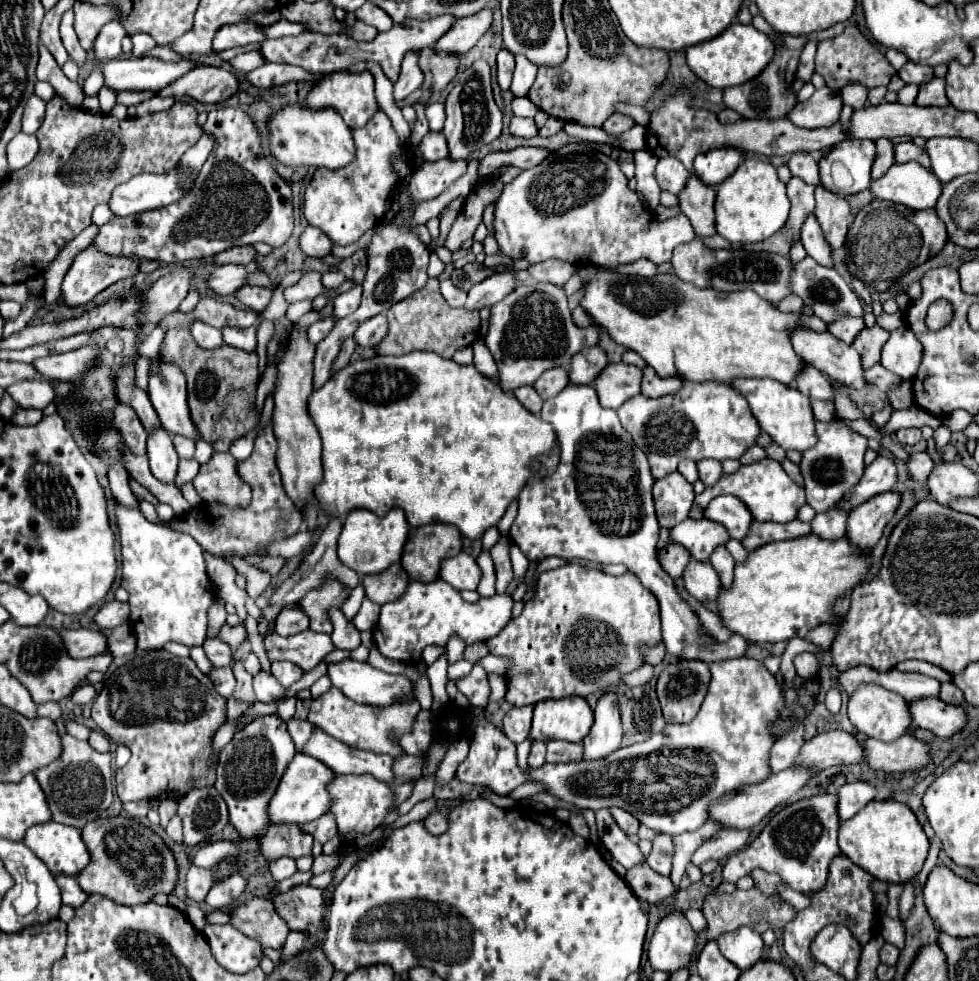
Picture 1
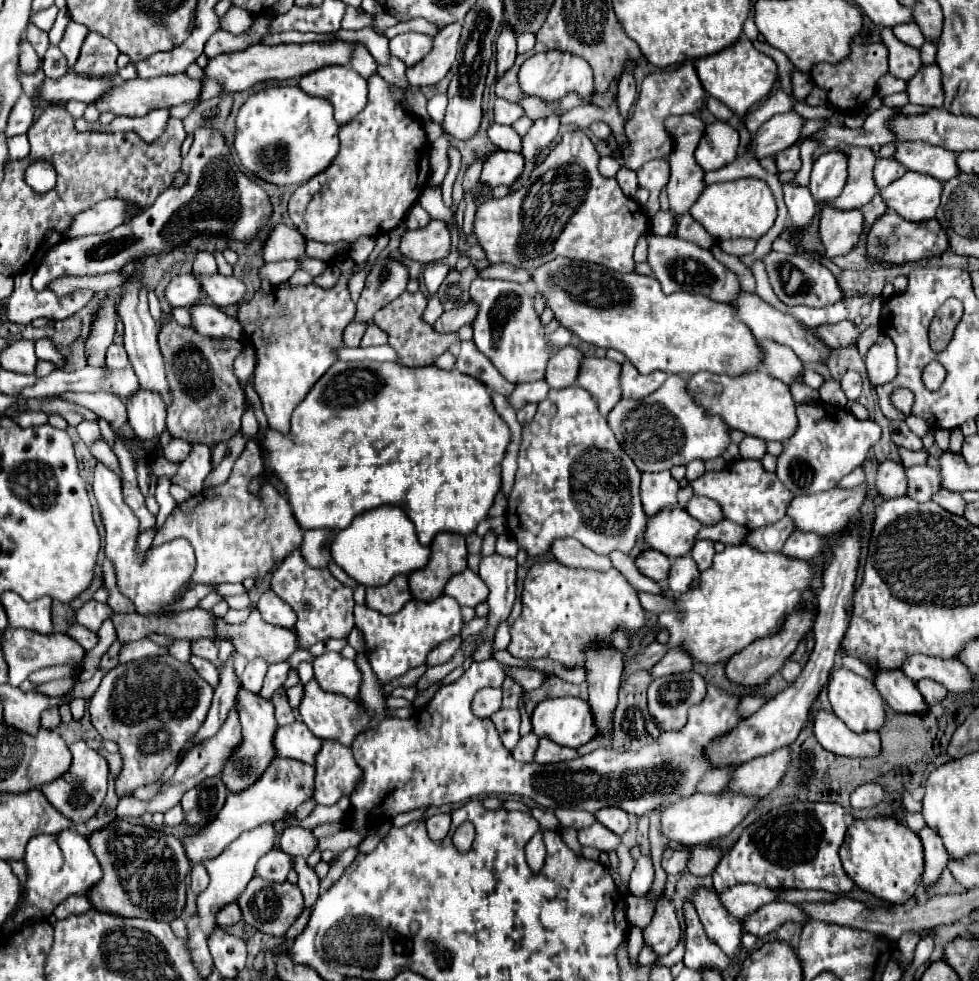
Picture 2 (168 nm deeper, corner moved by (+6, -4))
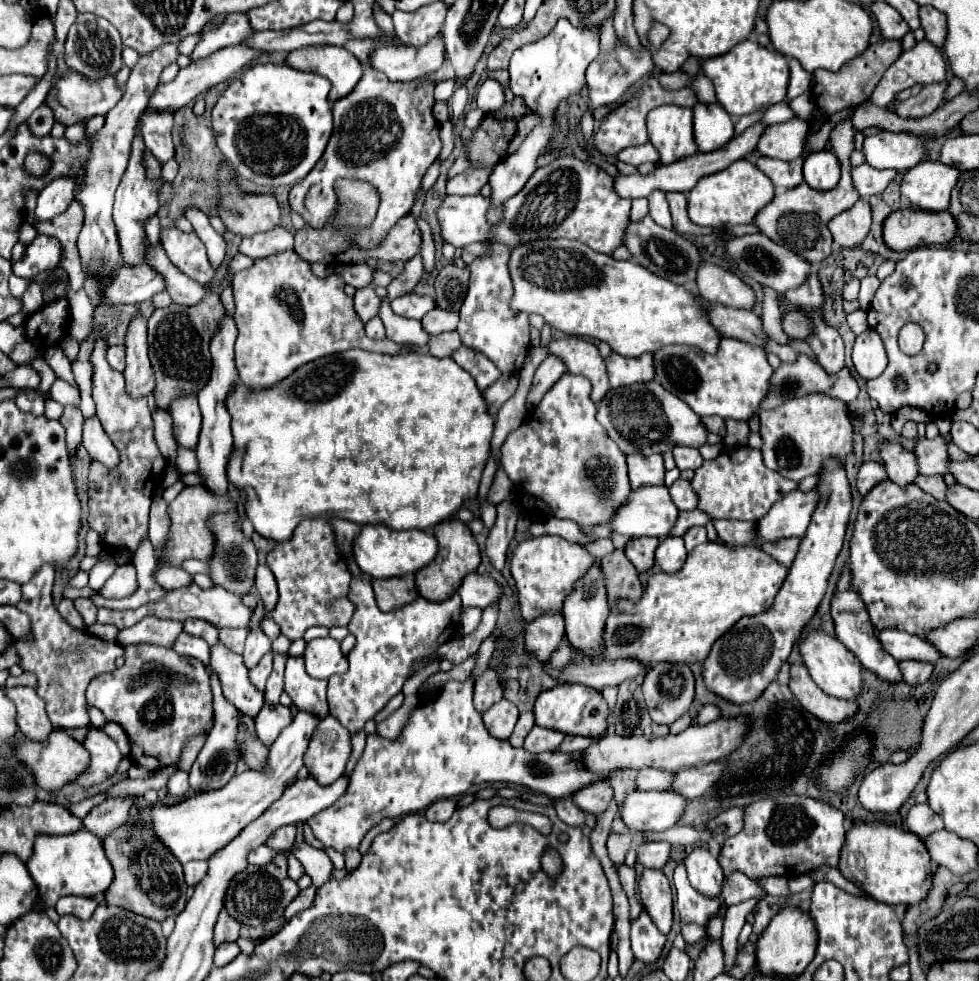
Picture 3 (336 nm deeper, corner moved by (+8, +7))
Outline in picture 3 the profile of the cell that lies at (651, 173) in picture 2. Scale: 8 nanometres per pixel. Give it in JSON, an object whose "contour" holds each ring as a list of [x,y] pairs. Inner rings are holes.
{"contour":[[[652,143],[646,145],[638,145],[638,147],[628,147],[624,151],[618,153],[618,159],[630,165],[642,165],[642,163],[658,163],[660,153],[656,151],[656,147],[652,147]]]}

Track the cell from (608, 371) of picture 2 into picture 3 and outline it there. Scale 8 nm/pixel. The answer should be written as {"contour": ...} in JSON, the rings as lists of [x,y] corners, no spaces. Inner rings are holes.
{"contour":[[[564,337],[550,341],[550,353],[564,359],[568,373],[584,375],[592,383],[592,401],[600,403],[610,389],[604,357],[598,347],[582,337]]]}

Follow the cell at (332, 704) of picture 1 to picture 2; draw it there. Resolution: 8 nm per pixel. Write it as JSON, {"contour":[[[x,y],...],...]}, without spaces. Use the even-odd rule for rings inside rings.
{"contour":[[[308,682],[304,686],[304,696],[302,702],[298,706],[302,722],[310,728],[312,734],[316,734],[318,738],[332,738],[332,740],[340,740],[344,746],[350,746],[354,742],[354,738],[366,728],[366,724],[370,722],[370,718],[364,714],[364,710],[360,706],[356,706],[356,702],[352,702],[350,698],[342,698],[338,694],[330,694],[324,692],[318,682]]]}

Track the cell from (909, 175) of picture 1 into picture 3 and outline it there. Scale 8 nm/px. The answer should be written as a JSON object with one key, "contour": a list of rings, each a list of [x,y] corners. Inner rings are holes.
{"contour":[[[924,161],[908,169],[900,183],[900,195],[922,211],[946,211],[950,191],[960,171],[940,161]]]}

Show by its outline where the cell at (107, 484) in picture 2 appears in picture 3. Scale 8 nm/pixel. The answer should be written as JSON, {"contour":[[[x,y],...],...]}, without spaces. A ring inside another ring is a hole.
{"contour":[[[96,417],[84,421],[82,443],[84,443],[86,451],[90,453],[90,457],[92,457],[94,461],[102,463],[102,465],[108,467],[108,469],[118,467],[118,463],[120,463],[118,451],[116,451],[116,447],[112,445],[110,437],[104,435],[104,429],[102,429],[102,425],[100,425],[100,421],[98,421]]]}

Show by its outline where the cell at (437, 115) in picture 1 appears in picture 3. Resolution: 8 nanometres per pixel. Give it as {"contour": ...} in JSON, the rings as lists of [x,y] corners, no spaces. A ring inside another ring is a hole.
{"contour":[[[452,79],[438,81],[436,87],[434,87],[434,99],[436,99],[436,101],[446,101],[446,99],[452,97],[454,89],[456,89],[456,81],[452,81]]]}

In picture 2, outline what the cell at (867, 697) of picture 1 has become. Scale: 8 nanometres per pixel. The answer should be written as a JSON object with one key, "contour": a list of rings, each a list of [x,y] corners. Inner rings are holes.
{"contour":[[[838,668],[838,670],[832,670],[830,672],[830,678],[828,678],[828,700],[832,704],[832,710],[834,714],[854,732],[866,732],[866,730],[880,730],[882,724],[884,724],[884,718],[886,718],[886,712],[884,712],[884,700],[882,696],[878,694],[876,686],[872,680],[868,678],[862,678],[858,674],[854,674],[852,670],[846,670],[846,668]]]}

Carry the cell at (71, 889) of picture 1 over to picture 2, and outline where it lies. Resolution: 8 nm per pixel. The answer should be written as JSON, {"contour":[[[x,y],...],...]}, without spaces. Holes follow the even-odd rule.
{"contour":[[[72,896],[72,898],[64,900],[64,902],[54,910],[54,916],[56,916],[58,920],[62,920],[62,918],[68,918],[68,916],[72,916],[72,914],[84,914],[86,910],[92,910],[90,900],[88,900],[86,896]]]}

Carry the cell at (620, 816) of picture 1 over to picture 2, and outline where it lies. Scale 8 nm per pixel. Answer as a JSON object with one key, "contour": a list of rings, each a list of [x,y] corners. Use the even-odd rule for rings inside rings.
{"contour":[[[602,808],[594,816],[600,824],[604,824],[608,830],[612,830],[618,836],[622,836],[630,826],[630,816],[624,810],[618,810],[618,808]]]}

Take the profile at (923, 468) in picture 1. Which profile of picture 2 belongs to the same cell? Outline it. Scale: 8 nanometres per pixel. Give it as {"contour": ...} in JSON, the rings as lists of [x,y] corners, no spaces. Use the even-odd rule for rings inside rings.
{"contour":[[[882,462],[876,472],[876,492],[882,498],[898,498],[906,494],[906,476],[900,462]]]}

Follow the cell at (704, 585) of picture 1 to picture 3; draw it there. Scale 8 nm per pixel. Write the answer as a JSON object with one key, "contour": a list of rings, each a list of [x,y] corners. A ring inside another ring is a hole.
{"contour":[[[668,537],[660,541],[656,549],[656,563],[662,567],[664,573],[678,573],[680,567],[684,567],[688,557],[688,551],[684,547],[682,537]]]}

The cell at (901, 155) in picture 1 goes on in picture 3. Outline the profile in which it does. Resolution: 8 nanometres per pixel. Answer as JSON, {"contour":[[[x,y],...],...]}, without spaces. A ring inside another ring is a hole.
{"contour":[[[868,163],[852,169],[852,179],[856,183],[860,197],[872,197],[882,193],[896,175],[898,171],[894,169],[876,169],[876,167],[870,167]]]}

